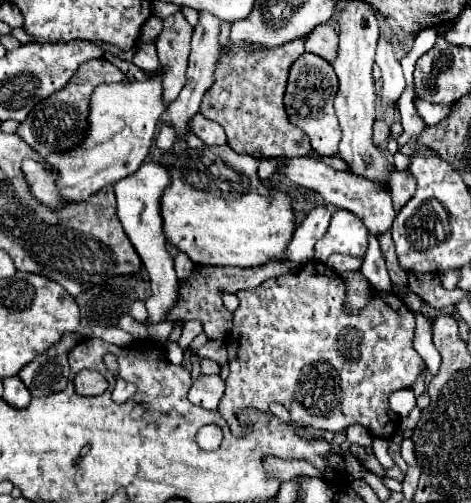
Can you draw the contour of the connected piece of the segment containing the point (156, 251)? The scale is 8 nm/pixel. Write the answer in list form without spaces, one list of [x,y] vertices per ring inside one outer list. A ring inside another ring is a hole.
[[[145,163],[141,165],[141,169],[121,181],[115,183],[115,197],[117,197],[117,215],[123,223],[123,229],[127,233],[127,237],[131,239],[135,251],[139,253],[149,279],[151,279],[151,289],[153,295],[151,299],[145,301],[145,307],[149,311],[149,323],[159,323],[163,321],[165,313],[169,311],[169,307],[175,305],[177,301],[177,273],[175,273],[175,265],[173,265],[173,257],[167,251],[167,241],[165,241],[165,233],[163,233],[163,225],[161,225],[161,193],[165,191],[165,187],[169,187],[169,167],[167,165],[159,165],[159,163]]]

